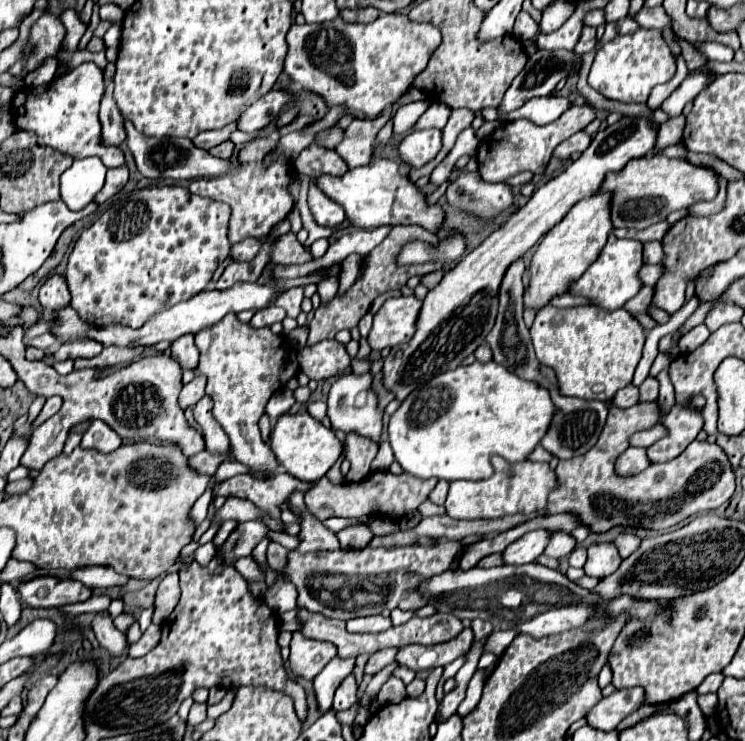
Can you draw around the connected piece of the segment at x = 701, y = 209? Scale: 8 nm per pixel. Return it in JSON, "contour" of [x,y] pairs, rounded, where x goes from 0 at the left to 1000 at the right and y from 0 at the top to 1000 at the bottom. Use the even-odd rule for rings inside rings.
{"contour":[[[966,254],[966,259],[964,259],[964,265],[958,267],[958,270],[953,270],[953,273],[937,273],[937,275],[932,275],[929,281],[926,281],[926,286],[929,289],[956,289],[956,286],[964,286],[966,281],[969,281],[969,275],[972,275],[972,254]]]}

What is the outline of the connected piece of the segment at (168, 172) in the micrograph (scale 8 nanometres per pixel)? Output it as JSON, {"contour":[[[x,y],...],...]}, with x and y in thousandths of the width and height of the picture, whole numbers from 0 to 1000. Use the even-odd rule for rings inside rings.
{"contour":[[[166,165],[169,173],[169,194],[177,205],[185,232],[196,240],[231,240],[231,243],[260,243],[271,238],[295,238],[311,227],[309,216],[287,213],[277,202],[266,202],[258,189],[252,186],[207,186],[207,184],[191,184],[185,175],[180,175],[177,165]]]}

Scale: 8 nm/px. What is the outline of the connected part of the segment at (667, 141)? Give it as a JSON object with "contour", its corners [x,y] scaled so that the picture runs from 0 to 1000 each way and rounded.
{"contour":[[[913,154],[907,159],[899,159],[897,165],[891,165],[886,170],[894,170],[894,181],[883,181],[883,192],[881,192],[881,200],[875,202],[875,208],[889,208],[891,200],[913,192],[915,175],[918,175],[918,157]]]}

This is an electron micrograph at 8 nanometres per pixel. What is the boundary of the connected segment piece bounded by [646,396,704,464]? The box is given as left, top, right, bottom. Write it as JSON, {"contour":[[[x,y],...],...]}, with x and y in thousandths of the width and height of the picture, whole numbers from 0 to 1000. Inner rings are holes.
{"contour":[[[932,534],[923,540],[923,545],[905,545],[891,559],[889,572],[897,580],[897,586],[867,607],[872,626],[905,621],[918,610],[918,605],[929,594],[934,594],[937,583],[945,575],[945,564],[940,559],[942,551],[945,551],[945,537]]]}

